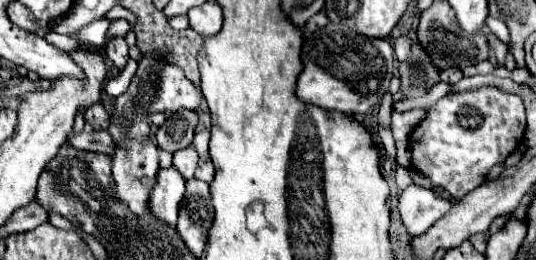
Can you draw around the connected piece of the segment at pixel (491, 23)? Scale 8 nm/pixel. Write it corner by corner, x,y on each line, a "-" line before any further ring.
489,16
486,20
486,26
501,42
509,42
509,30
507,30
507,26
503,24
503,21

